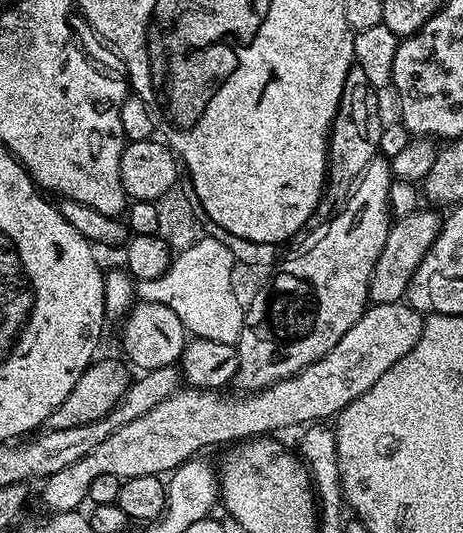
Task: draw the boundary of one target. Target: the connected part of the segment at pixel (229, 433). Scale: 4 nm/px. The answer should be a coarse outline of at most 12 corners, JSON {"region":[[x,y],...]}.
{"region":[[406,301],[368,305],[269,388],[180,388],[46,475],[51,514],[97,476],[178,469],[334,419],[419,343]]}

